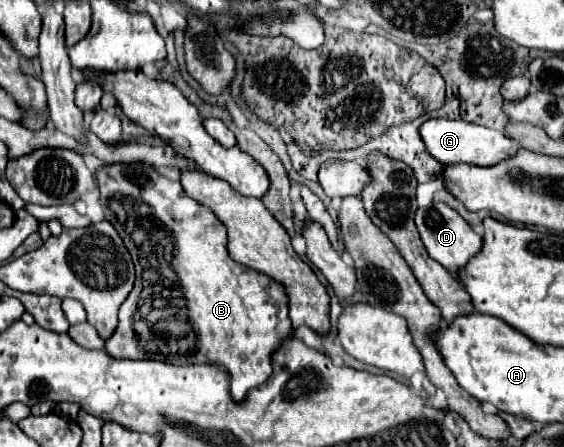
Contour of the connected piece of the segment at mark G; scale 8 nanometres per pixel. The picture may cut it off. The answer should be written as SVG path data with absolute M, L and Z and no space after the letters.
M429 119L421 125L419 135L425 143L425 149L431 157L435 157L441 165L453 165L453 163L469 163L469 165L481 165L491 167L503 161L505 157L511 157L515 153L511 139L507 139L499 131L491 131L487 127L467 123L467 121L451 121L451 119Z

